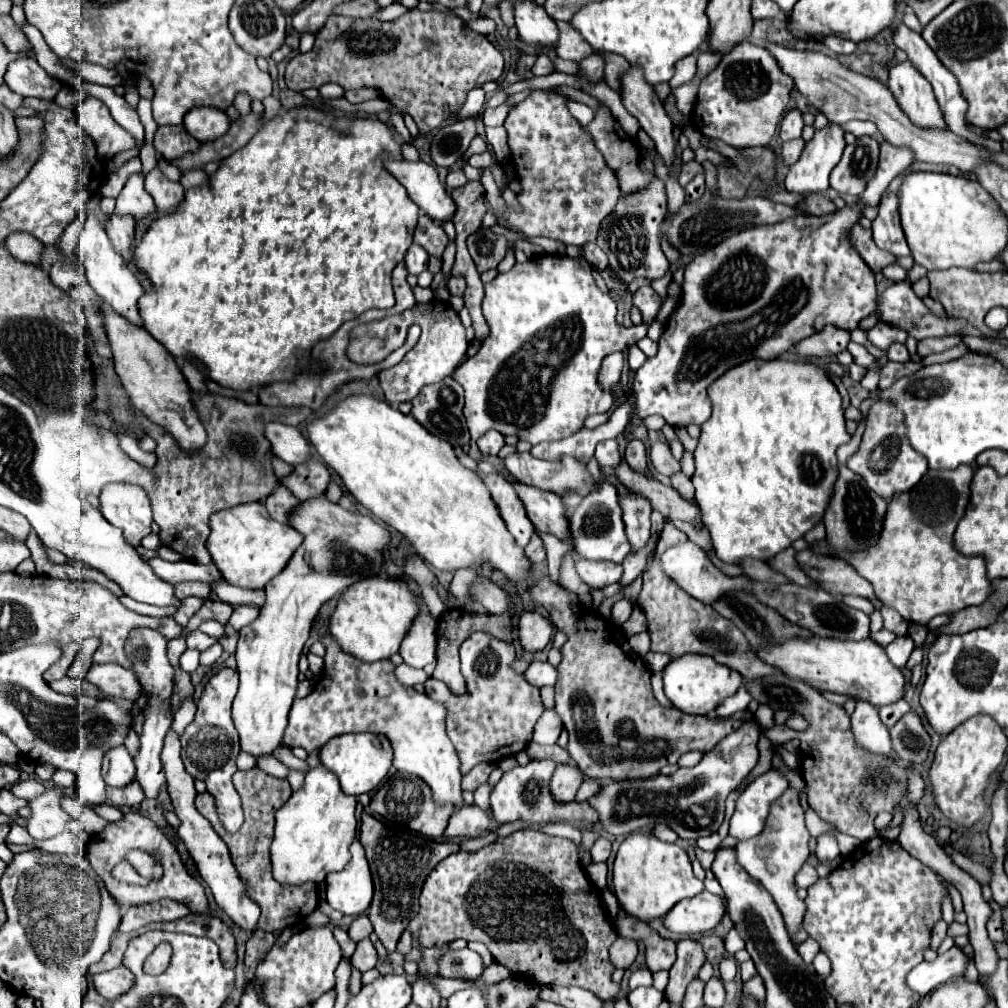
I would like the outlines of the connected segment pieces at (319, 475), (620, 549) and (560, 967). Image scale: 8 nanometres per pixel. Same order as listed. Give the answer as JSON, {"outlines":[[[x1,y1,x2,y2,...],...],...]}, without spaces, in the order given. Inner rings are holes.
{"outlines":[[[313,456,311,460,307,460,307,464,299,464,299,468,293,468,289,476,279,478,279,484,289,488,297,500,309,500,325,494,329,472,327,466]],[[609,482,599,484,597,492,591,492,579,508,571,514,571,532,575,552,587,560,609,560,621,564,625,556,631,552,631,544,625,534,625,524,621,518,621,506,617,500,617,488]],[[521,830,521,832,513,832,503,840,495,840,493,844,487,844,485,848,477,850,477,852,455,852,451,856,447,856,447,860,441,860,437,864,437,868,431,872,431,876,427,876,423,890,421,890,421,898,419,898,419,912,417,916,411,920,411,924,407,926,407,930,419,938,419,942,427,948,427,946,441,946,443,942,449,940,457,940,463,938,467,942,483,942,489,952,493,954,493,958,511,968,515,974,527,974,531,976,537,984,561,984,561,986,579,986,585,988,589,992,593,992,595,996,599,996,601,1000,615,1000,619,994,619,984,611,982,611,974,613,974,613,966,609,962,609,946,617,940,617,932,615,928,607,922,607,916,601,910,599,904,599,888,593,886,593,882,587,878,581,862,579,862,579,848,575,846,575,842,567,840,567,838,559,838,559,836,549,836,543,832,535,832,535,830]]]}

